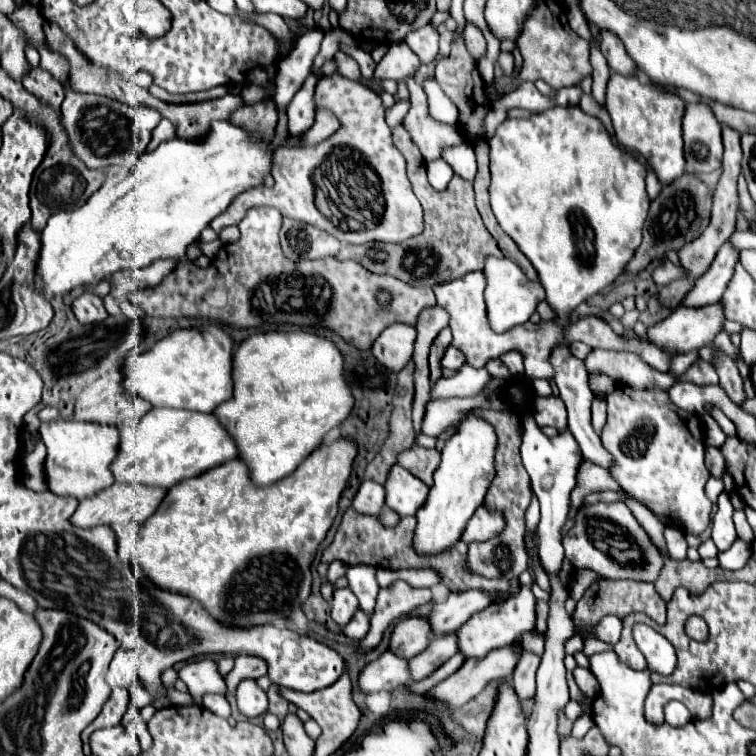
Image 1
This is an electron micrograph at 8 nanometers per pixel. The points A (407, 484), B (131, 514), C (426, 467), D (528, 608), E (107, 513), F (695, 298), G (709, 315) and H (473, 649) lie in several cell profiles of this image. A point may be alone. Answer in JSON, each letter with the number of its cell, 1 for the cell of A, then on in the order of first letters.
{"A":1,"B":2,"C":3,"D":4,"E":2,"F":5,"G":6,"H":4}

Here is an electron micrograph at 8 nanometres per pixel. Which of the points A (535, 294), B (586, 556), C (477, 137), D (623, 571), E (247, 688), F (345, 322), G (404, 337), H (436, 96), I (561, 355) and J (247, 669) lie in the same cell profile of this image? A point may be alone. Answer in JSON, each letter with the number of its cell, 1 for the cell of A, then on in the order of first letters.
{"A":1,"B":2,"C":3,"D":2,"E":4,"F":5,"G":6,"H":7,"I":8,"J":9}

